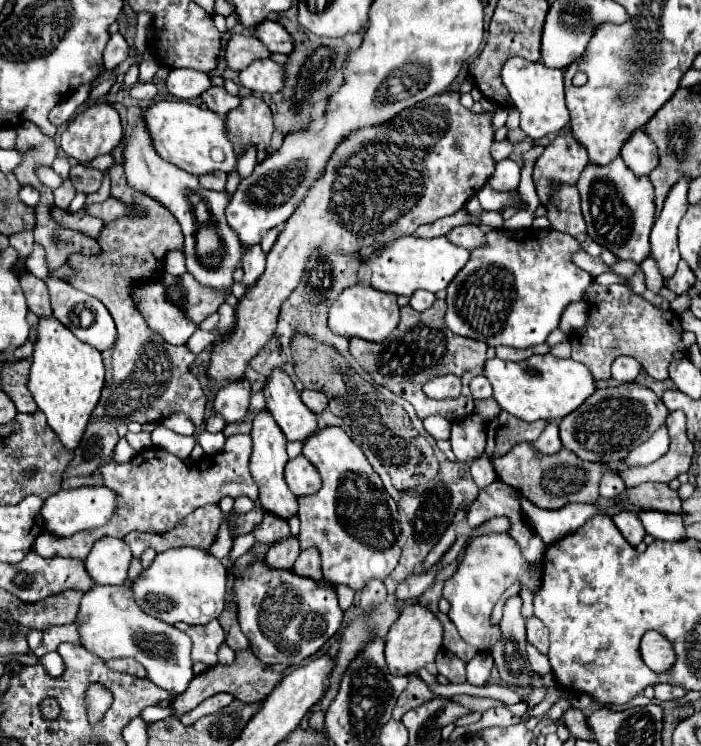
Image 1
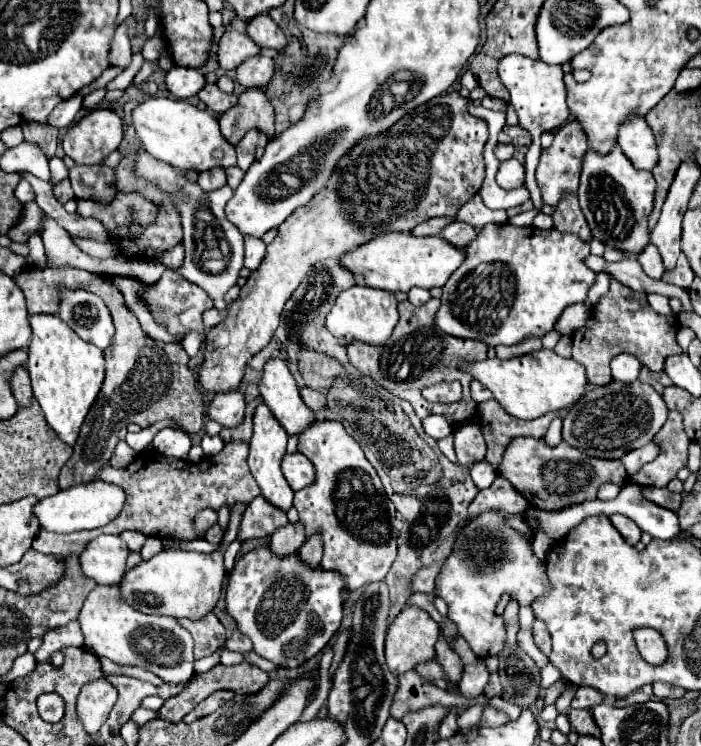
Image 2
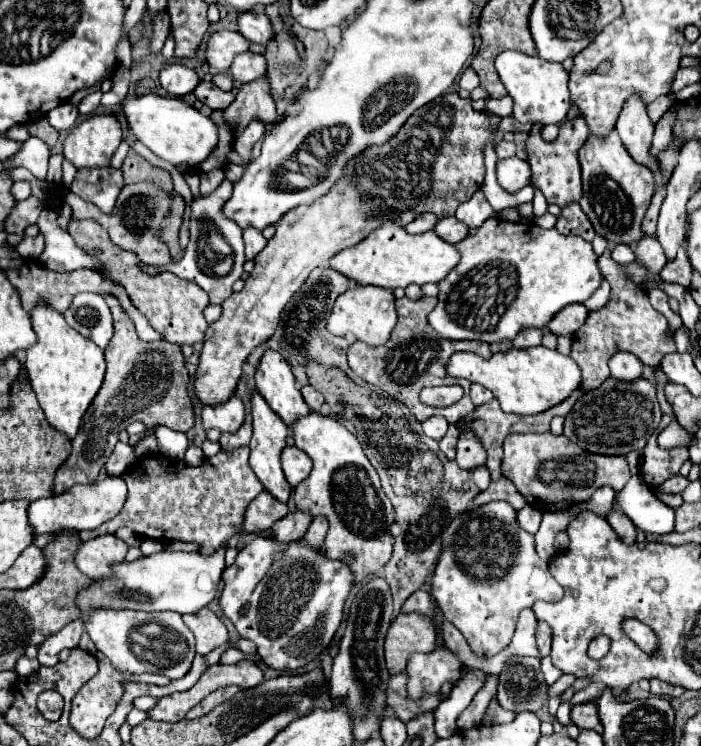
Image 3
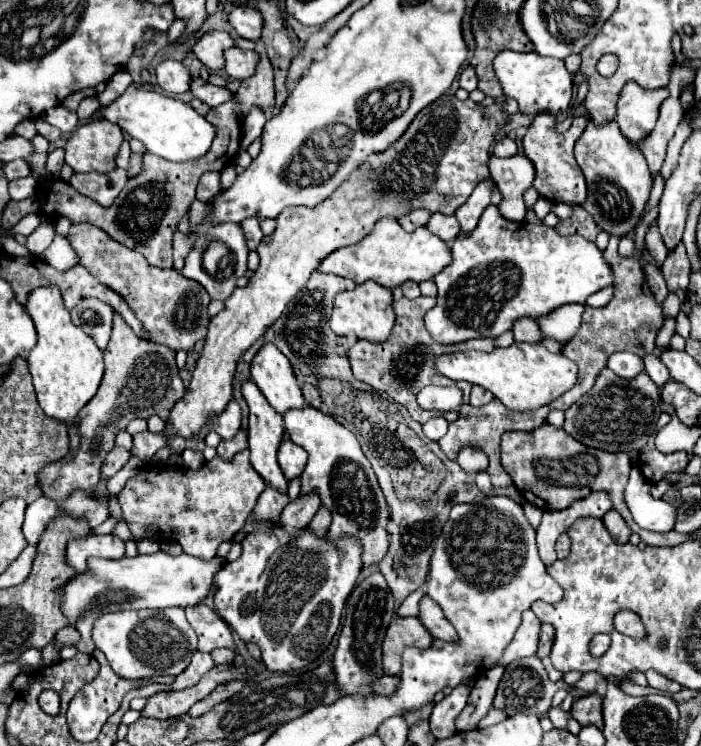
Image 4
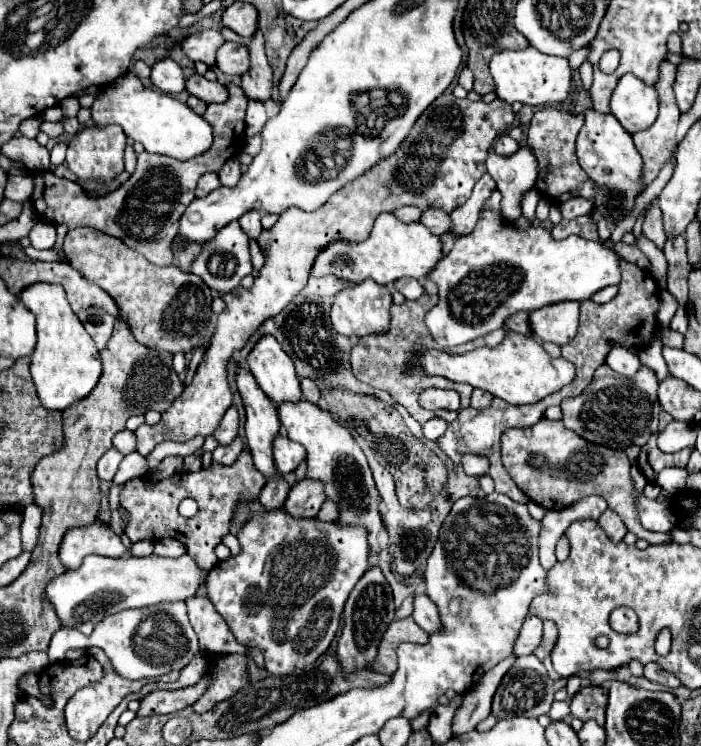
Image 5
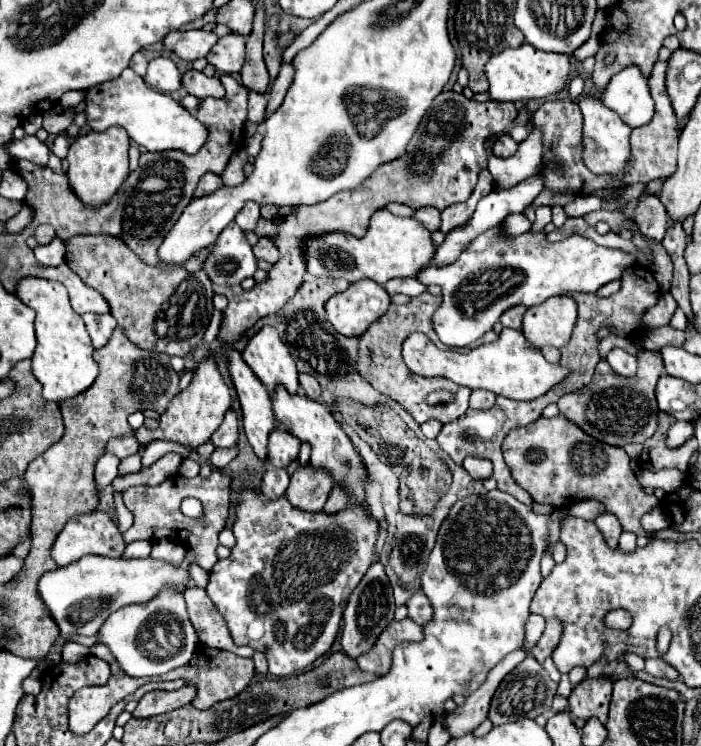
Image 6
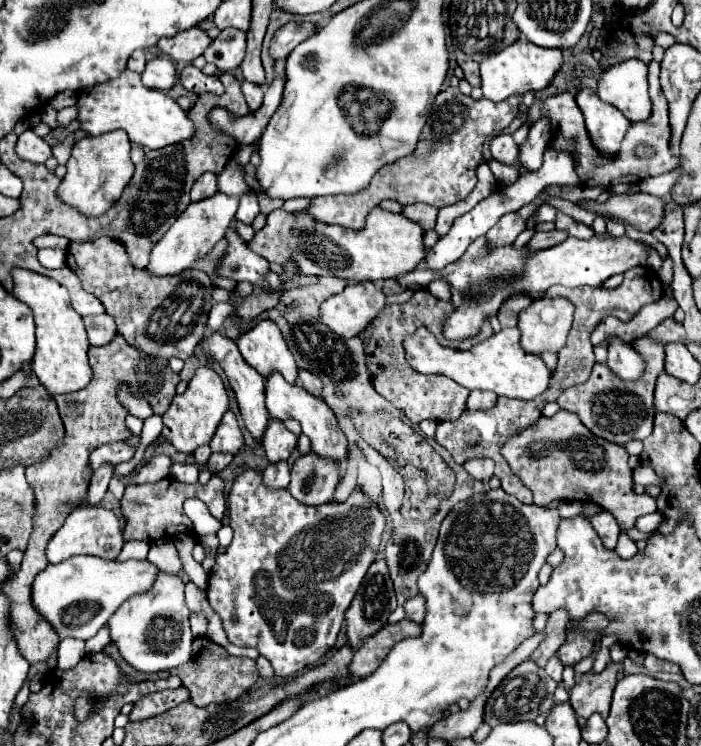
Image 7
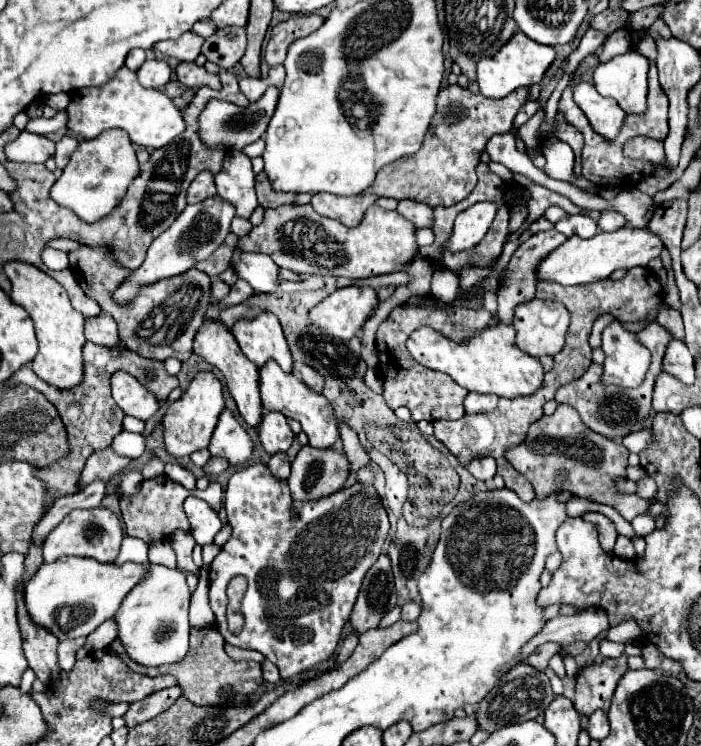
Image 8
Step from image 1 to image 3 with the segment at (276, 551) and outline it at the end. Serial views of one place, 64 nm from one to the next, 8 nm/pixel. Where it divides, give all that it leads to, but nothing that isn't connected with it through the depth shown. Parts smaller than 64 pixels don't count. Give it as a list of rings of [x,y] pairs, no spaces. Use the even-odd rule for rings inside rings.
[[[296,510],[296,512],[290,512],[284,518],[280,518],[272,526],[272,532],[276,534],[276,540],[280,540],[280,542],[292,542],[292,540],[302,538],[306,534],[310,522],[312,522],[310,512]]]

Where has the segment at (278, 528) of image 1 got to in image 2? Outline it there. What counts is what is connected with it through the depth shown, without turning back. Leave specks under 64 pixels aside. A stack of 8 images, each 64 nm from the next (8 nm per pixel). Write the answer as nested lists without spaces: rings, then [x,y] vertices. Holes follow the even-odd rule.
[[[258,496],[246,506],[246,510],[242,514],[238,540],[270,536],[276,528],[284,526],[286,522],[288,522],[288,518],[286,518],[284,510],[270,504],[264,496]]]

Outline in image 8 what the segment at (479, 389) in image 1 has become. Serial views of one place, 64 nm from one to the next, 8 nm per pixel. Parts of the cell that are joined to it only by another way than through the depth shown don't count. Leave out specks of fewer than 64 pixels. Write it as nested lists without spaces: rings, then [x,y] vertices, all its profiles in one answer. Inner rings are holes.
[[[470,392],[464,400],[464,408],[468,414],[478,414],[478,412],[492,412],[498,404],[498,396],[494,394],[474,394]]]

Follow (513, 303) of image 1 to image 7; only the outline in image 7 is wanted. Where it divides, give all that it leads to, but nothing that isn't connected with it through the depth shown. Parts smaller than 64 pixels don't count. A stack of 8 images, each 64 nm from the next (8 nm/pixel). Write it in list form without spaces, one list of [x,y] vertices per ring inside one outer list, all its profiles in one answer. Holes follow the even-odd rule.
[[[628,234],[614,238],[594,236],[590,240],[568,236],[562,244],[556,244],[536,254],[528,254],[526,250],[514,250],[512,246],[488,250],[486,240],[482,236],[480,240],[474,240],[470,244],[470,248],[460,260],[448,264],[444,270],[432,272],[430,268],[414,268],[412,272],[406,272],[396,280],[404,286],[410,286],[410,282],[426,286],[434,278],[448,280],[452,286],[452,304],[456,306],[456,312],[448,316],[448,320],[444,322],[444,334],[450,340],[462,340],[474,336],[480,330],[480,320],[496,314],[500,304],[512,294],[530,292],[534,298],[538,298],[544,290],[548,290],[554,284],[562,284],[568,288],[600,286],[612,274],[620,274],[636,266],[646,266],[650,250],[654,250],[650,244],[634,240]]]

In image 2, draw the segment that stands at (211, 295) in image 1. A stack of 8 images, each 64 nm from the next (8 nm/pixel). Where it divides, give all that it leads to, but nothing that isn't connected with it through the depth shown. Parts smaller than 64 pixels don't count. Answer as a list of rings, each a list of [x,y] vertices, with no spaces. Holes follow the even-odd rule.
[[[166,270],[158,282],[148,284],[148,286],[142,284],[142,286],[144,286],[144,290],[140,292],[140,300],[148,306],[154,320],[160,326],[164,326],[172,336],[184,338],[190,332],[204,334],[202,312],[212,306],[212,300],[208,298],[208,294],[202,288],[198,288],[196,284],[184,280],[182,276],[176,276],[176,272],[172,272],[172,270]]]

